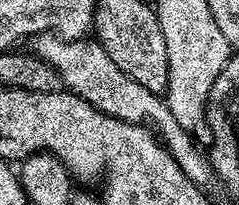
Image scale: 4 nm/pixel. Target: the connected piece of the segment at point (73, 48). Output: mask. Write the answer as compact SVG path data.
M49 32L37 35L32 45L33 53L58 71L61 83L69 93L85 99L96 110L106 115L151 128L192 183L201 188L208 188L208 185L215 183L212 163L202 150L198 150L199 145L192 135L186 133L178 120L171 115L167 103L159 95L138 84L136 80L125 76L99 42L92 38L64 39Z

